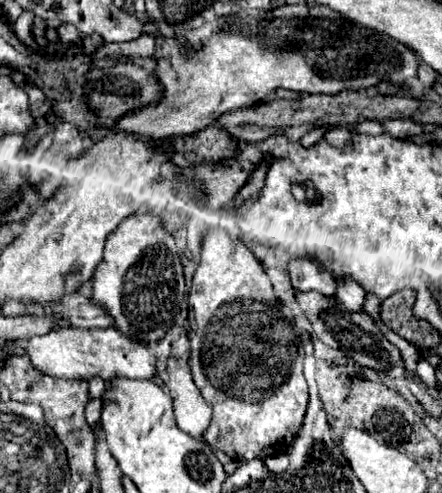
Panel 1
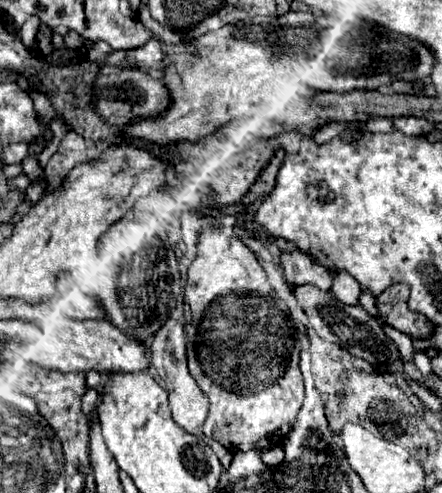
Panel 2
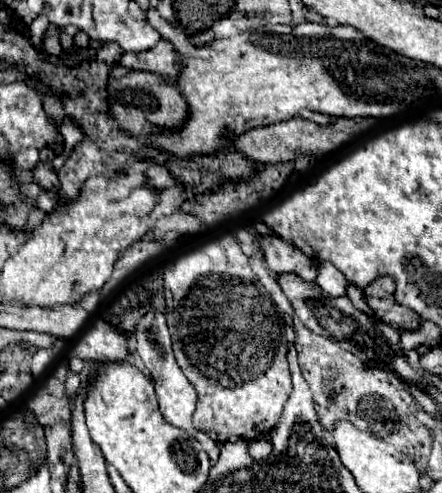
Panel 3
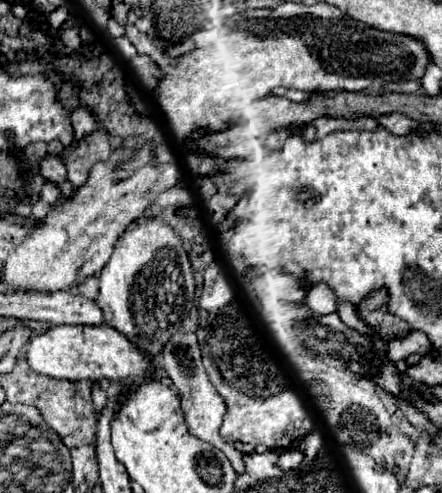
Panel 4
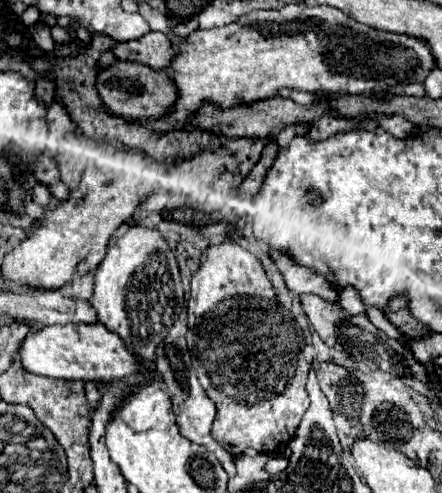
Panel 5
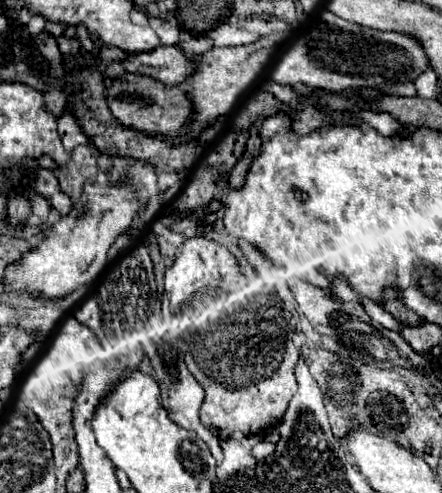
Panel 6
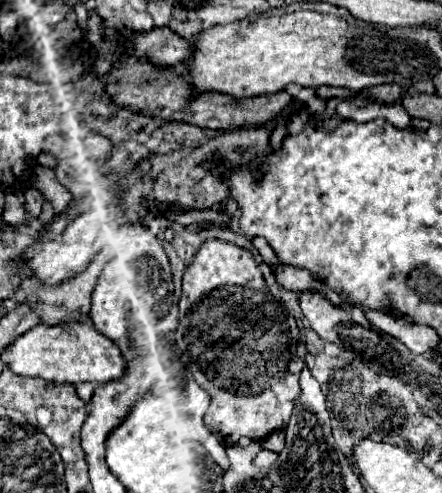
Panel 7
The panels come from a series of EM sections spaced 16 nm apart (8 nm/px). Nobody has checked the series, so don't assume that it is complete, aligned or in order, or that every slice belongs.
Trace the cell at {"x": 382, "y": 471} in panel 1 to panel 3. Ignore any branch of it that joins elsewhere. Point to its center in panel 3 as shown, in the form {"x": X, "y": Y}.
{"x": 382, "y": 470}

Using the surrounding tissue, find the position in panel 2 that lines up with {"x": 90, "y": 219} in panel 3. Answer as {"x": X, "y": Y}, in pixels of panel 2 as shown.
{"x": 73, "y": 207}

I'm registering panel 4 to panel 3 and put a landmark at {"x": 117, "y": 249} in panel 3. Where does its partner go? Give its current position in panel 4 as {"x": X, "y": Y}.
{"x": 116, "y": 230}

